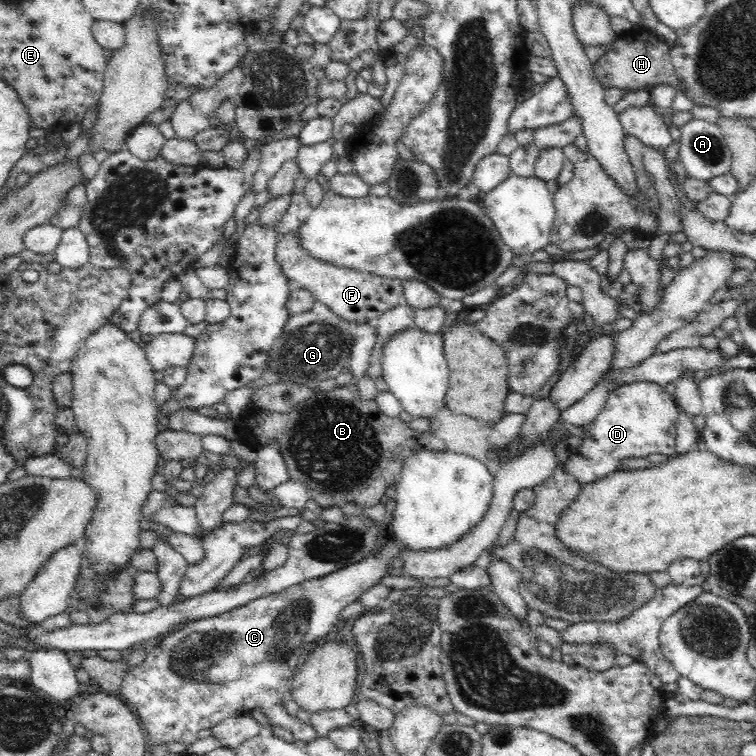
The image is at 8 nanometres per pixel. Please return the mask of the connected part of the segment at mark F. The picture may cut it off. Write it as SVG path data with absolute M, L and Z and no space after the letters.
M296 232L280 234L277 240L276 260L279 261L280 271L288 277L293 287L310 291L315 300L329 306L338 316L352 320L354 325L375 319L388 308L394 308L400 302L405 301L404 288L399 279L380 277L318 260L312 257L306 249L302 249L299 234Z

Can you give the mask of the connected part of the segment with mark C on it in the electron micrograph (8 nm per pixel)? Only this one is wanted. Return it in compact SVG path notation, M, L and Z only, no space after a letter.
M386 532L375 553L368 554L368 556L365 556L362 560L359 560L354 564L349 564L346 568L341 568L336 572L332 572L331 575L326 575L319 579L305 580L300 584L291 586L290 588L281 590L277 593L258 597L256 600L250 600L250 602L246 602L246 604L242 604L232 610L222 612L222 614L218 614L218 616L206 617L192 621L188 626L177 632L173 632L170 636L164 639L162 644L159 646L149 648L147 650L146 658L140 662L139 665L131 667L126 673L123 684L121 685L121 689L118 693L123 702L128 704L130 710L135 712L141 727L145 730L149 750L152 749L153 745L162 743L170 744L173 742L182 742L185 745L190 745L191 743L194 743L199 736L208 733L208 731L216 724L221 724L224 720L234 716L250 714L256 709L264 713L264 717L268 719L268 723L270 723L272 727L280 727L281 729L284 729L286 732L292 734L296 741L303 741L305 744L310 743L311 740L317 736L314 728L310 724L305 724L299 720L296 715L292 716L289 714L287 712L286 705L283 705L284 694L288 692L288 686L286 686L286 684L288 684L288 680L290 680L292 673L295 672L294 668L300 664L300 658L302 658L302 654L304 654L304 648L308 648L308 644L312 644L312 642L314 642L314 640L318 640L318 638L322 638L324 640L324 637L328 632L330 632L331 628L340 621L340 612L342 612L348 604L354 602L357 598L360 598L371 586L380 583L380 579L388 574L388 570L392 568L392 560L394 558L401 559L401 556L406 551L414 550L407 548L407 546L403 546L403 544L398 542L395 537Z

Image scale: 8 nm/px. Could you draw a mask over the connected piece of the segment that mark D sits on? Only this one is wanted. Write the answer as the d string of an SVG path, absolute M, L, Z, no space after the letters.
M636 381L630 384L620 385L608 396L605 407L600 414L585 426L586 434L581 438L582 445L569 454L569 460L559 466L563 466L578 483L582 486L597 482L608 472L620 470L620 460L622 458L646 458L648 454L662 454L670 457L675 452L675 436L677 434L678 407L675 398L670 395L665 387L652 381Z

